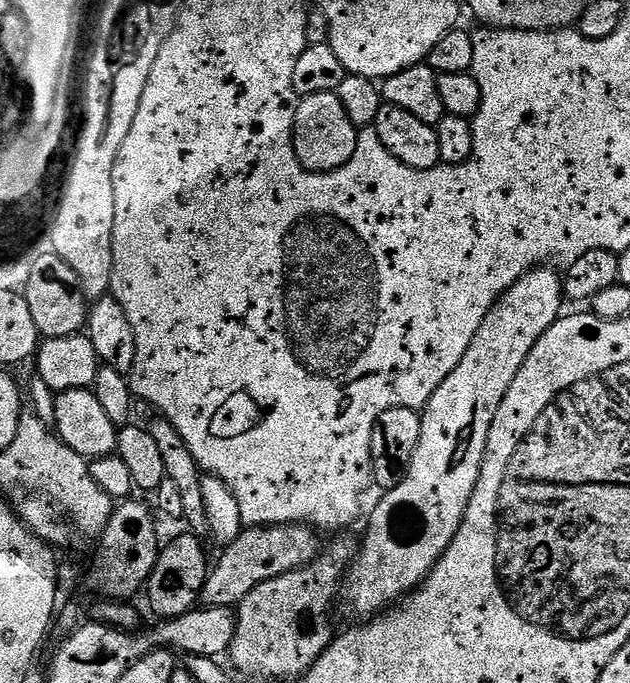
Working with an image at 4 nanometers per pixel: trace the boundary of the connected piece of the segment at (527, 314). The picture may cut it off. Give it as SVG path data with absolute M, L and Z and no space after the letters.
M541 266L527 272L518 278L518 282L514 282L514 286L510 286L510 290L502 293L496 305L486 314L482 326L478 326L478 334L474 334L470 350L462 354L462 362L458 362L446 382L434 390L430 402L422 409L422 434L418 438L418 450L414 450L414 458L404 475L404 481L397 488L387 489L381 495L384 497L380 505L373 510L368 520L364 544L362 540L356 558L346 573L346 596L348 592L353 610L364 616L360 618L371 618L403 600L409 592L416 591L420 583L432 573L433 566L450 546L454 534L458 534L458 526L462 526L466 506L480 477L482 458L486 454L486 438L490 438L494 414L498 414L498 406L502 406L502 398L506 398L510 382L518 378L522 362L526 362L538 338L542 338L542 334L546 334L546 330L550 330L550 326L554 326L554 322L560 319L560 307L565 307L565 304L562 276L555 267Z

